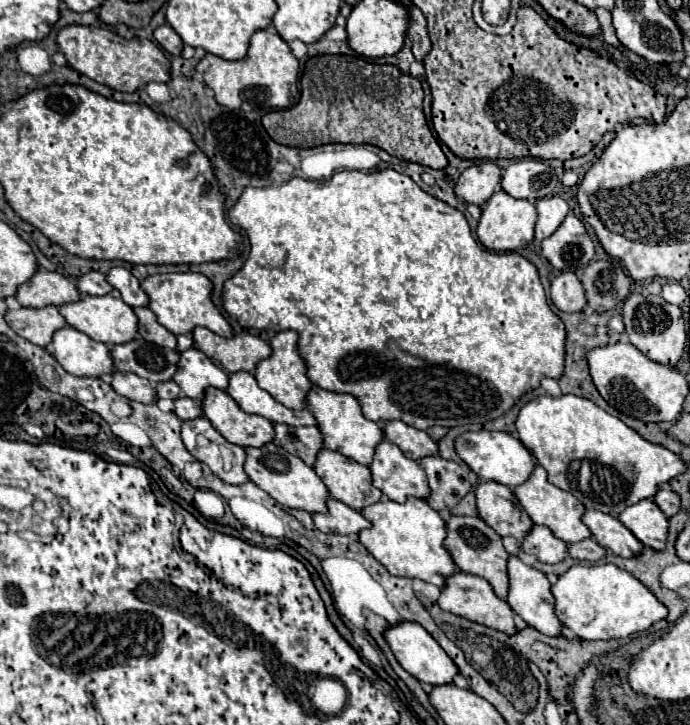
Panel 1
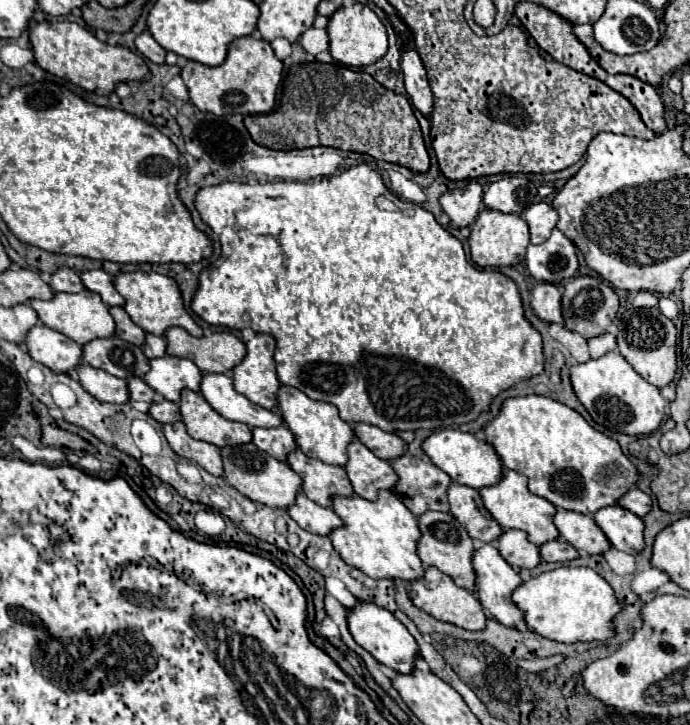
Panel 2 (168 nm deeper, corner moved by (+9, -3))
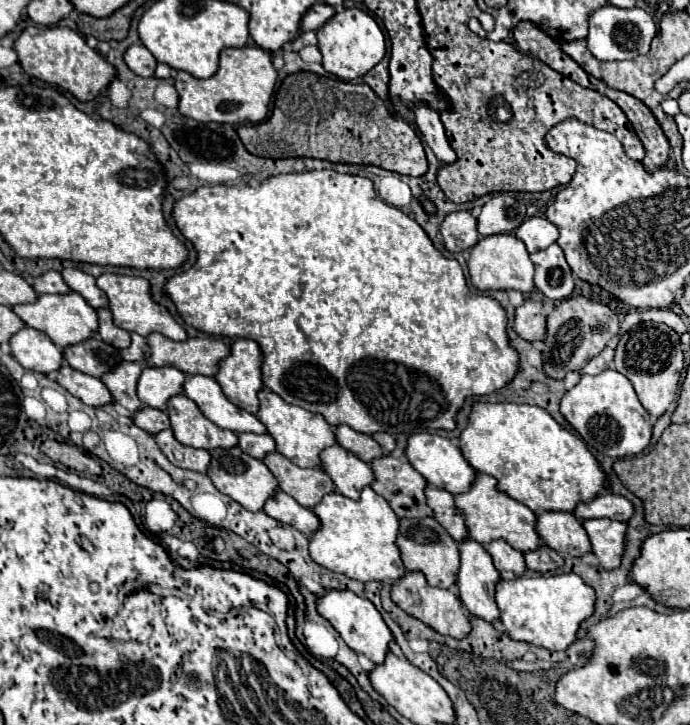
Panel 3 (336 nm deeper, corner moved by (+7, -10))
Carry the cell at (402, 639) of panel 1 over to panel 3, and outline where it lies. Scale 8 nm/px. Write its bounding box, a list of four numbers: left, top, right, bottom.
[315,589,393,663]

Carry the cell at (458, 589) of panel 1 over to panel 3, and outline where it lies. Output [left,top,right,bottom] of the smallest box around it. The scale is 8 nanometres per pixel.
[391,571,471,639]

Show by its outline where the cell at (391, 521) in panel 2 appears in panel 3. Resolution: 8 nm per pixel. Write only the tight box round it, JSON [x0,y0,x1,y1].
[309,487,405,581]

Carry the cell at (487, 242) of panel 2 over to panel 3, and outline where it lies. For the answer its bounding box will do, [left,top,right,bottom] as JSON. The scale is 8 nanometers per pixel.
[469,233,533,293]

